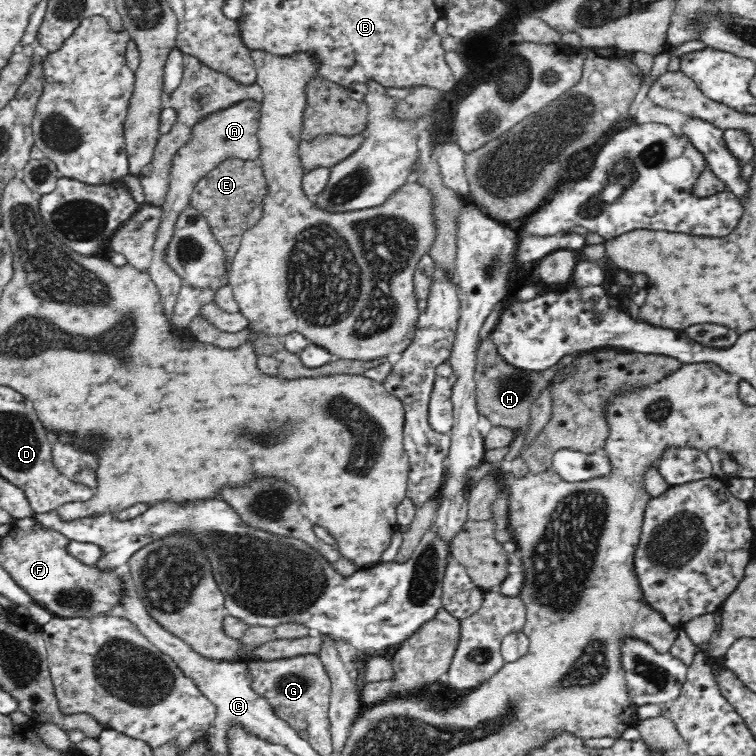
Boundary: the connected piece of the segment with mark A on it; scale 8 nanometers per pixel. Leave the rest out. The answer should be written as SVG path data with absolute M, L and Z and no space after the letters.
M244 100L222 112L216 112L202 122L194 126L192 140L180 148L178 155L172 160L172 172L170 172L170 186L166 194L166 202L162 204L162 222L158 228L155 242L155 254L153 262L149 266L152 281L156 283L160 291L164 304L164 309L169 313L173 310L177 302L177 296L183 287L183 281L170 271L168 265L164 263L164 252L168 241L172 238L173 228L178 220L179 214L188 206L191 200L191 194L195 187L196 181L200 180L208 171L211 171L216 165L223 160L233 158L242 160L256 160L259 155L260 145L257 139L257 128L260 122L261 103L255 100Z

